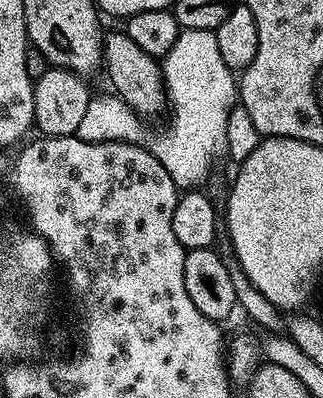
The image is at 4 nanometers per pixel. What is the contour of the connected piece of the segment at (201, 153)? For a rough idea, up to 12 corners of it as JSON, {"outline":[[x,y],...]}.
{"outline":[[213,29],[160,64],[170,130],[152,152],[198,187],[226,144],[236,77]]}

